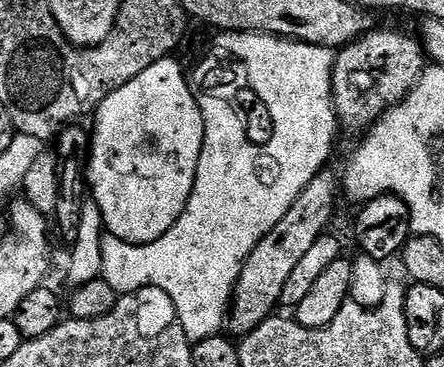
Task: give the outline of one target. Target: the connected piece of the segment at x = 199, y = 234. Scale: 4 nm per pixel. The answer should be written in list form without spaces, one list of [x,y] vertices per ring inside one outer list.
[[[271,36],[266,39],[267,46],[271,50],[279,50],[283,46],[283,79],[279,82],[279,92],[277,97],[273,96],[273,104],[271,108],[276,113],[277,121],[275,130],[275,144],[266,145],[265,147],[254,147],[248,142],[243,142],[243,134],[239,134],[239,126],[203,126],[203,151],[201,152],[201,160],[197,160],[197,176],[193,184],[193,192],[189,196],[189,204],[185,204],[185,212],[181,212],[181,216],[173,224],[173,228],[169,228],[169,232],[165,232],[165,236],[161,236],[155,242],[149,244],[141,244],[134,246],[128,242],[121,241],[117,236],[104,233],[101,240],[101,268],[103,269],[102,278],[109,284],[109,288],[113,288],[116,295],[136,294],[141,288],[161,288],[161,292],[165,292],[165,296],[169,296],[169,300],[173,300],[173,308],[179,317],[181,328],[186,332],[188,339],[198,340],[201,338],[214,338],[220,333],[219,330],[224,329],[225,323],[229,318],[229,307],[231,305],[231,293],[235,290],[235,285],[239,279],[239,273],[246,262],[247,257],[253,252],[253,248],[261,241],[270,230],[283,219],[285,212],[289,212],[289,208],[293,208],[293,204],[297,200],[297,196],[301,196],[301,192],[311,183],[313,176],[317,176],[328,165],[327,162],[331,158],[331,149],[335,146],[335,133],[341,130],[338,118],[335,117],[335,101],[331,98],[331,70],[335,67],[336,51],[329,46],[318,46],[309,42],[296,42]]]

